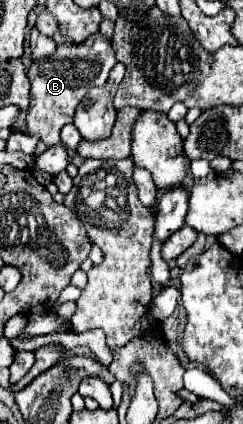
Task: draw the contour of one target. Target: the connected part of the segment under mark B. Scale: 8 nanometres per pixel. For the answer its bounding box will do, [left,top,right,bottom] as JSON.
[28,33,116,145]

